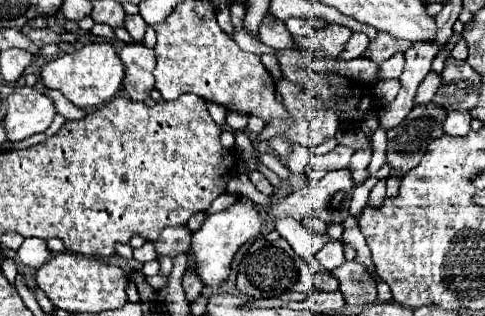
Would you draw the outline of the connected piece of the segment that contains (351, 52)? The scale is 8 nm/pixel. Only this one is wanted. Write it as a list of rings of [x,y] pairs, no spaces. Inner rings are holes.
[[[354,33],[354,35],[348,39],[348,43],[346,43],[344,51],[340,53],[340,57],[346,59],[346,61],[348,61],[348,59],[354,59],[354,57],[362,57],[364,51],[368,49],[368,43],[370,43],[370,39],[368,39],[366,33]]]

